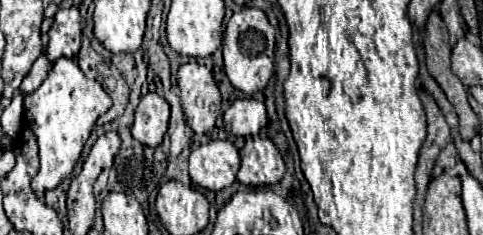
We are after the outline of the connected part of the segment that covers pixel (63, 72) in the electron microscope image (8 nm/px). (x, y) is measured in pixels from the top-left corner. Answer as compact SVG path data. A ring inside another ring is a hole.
M65 57L57 59L41 87L25 97L25 125L37 135L41 157L41 169L31 181L37 197L43 197L71 175L95 121L109 109L109 105L111 99L101 83L87 79L79 65Z

